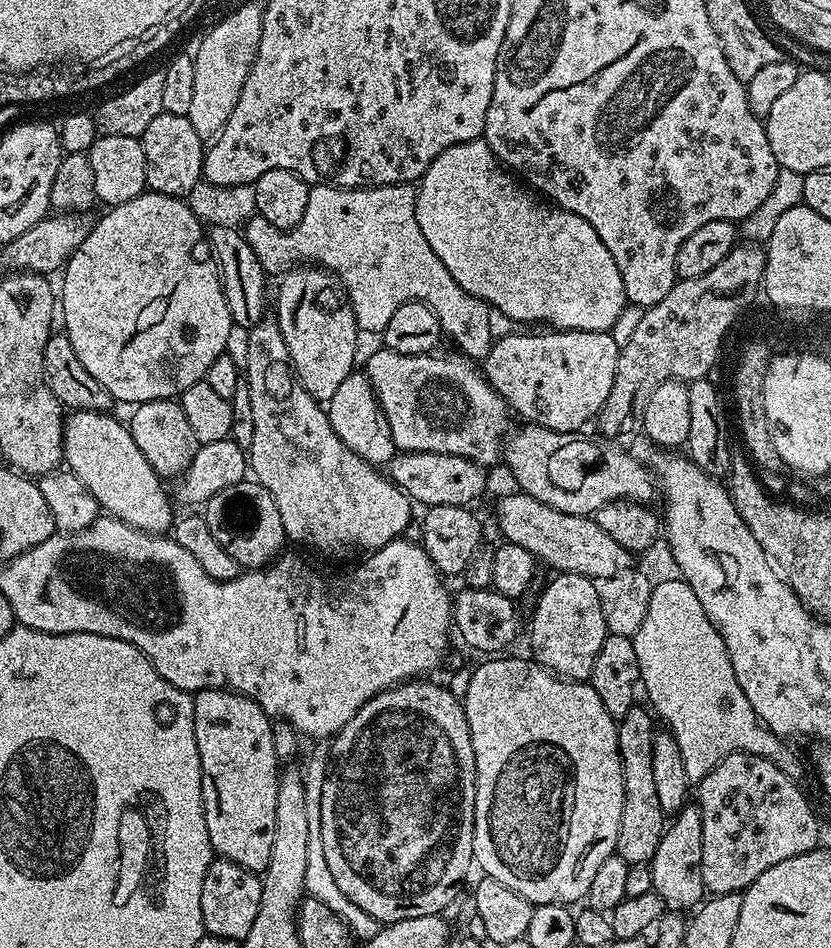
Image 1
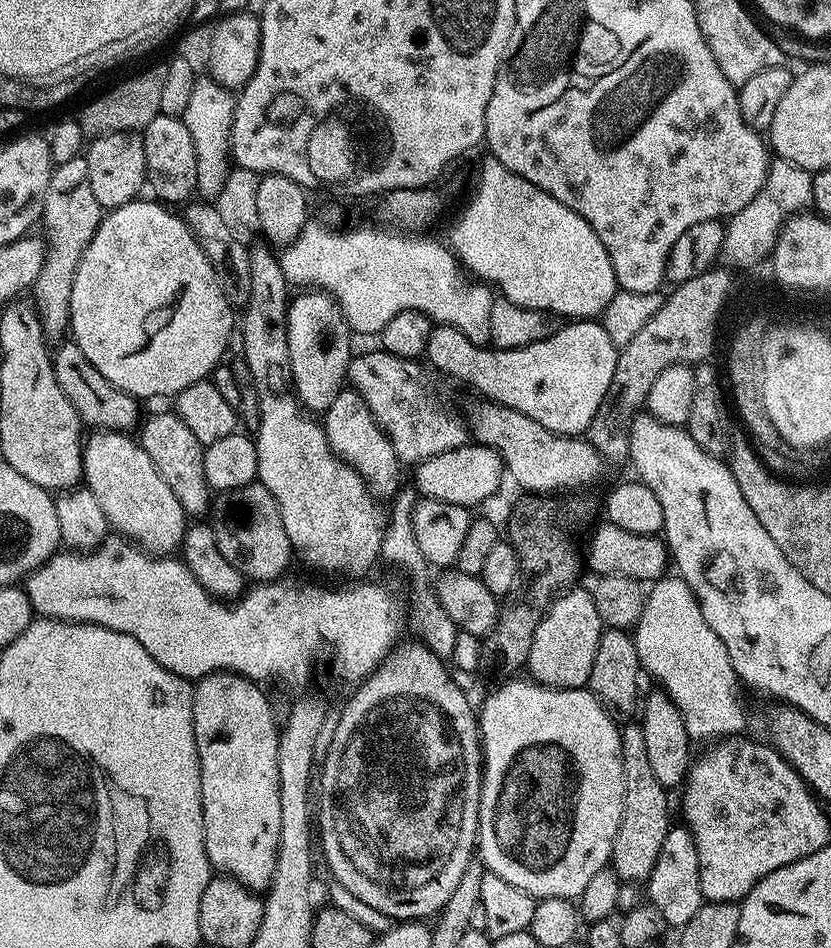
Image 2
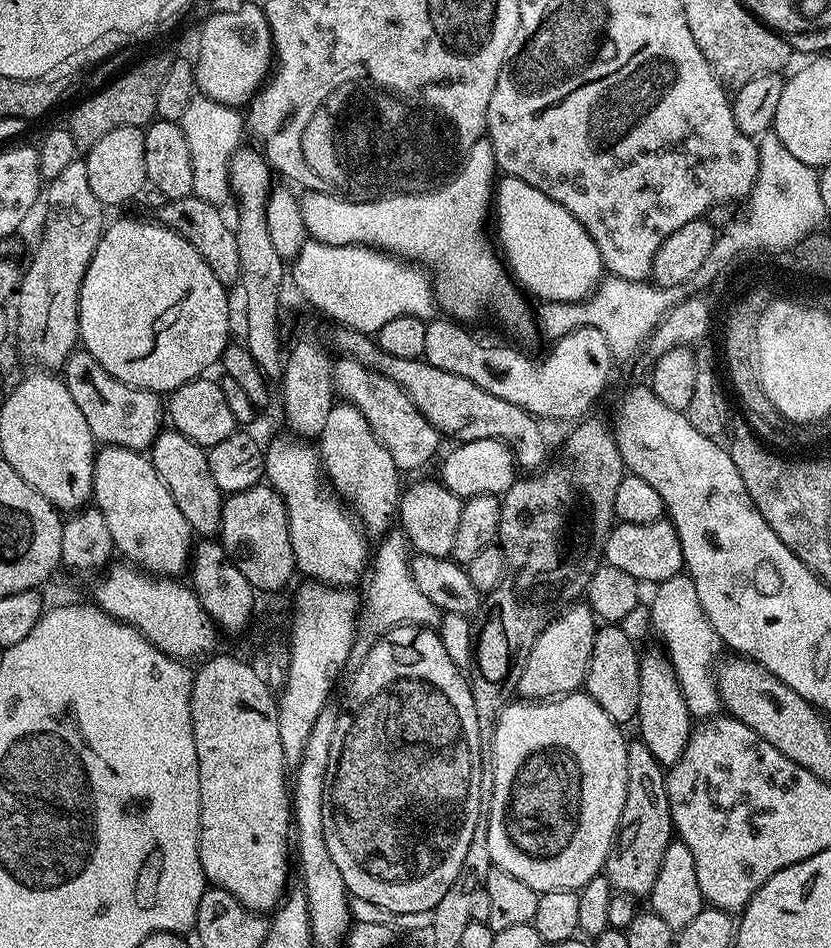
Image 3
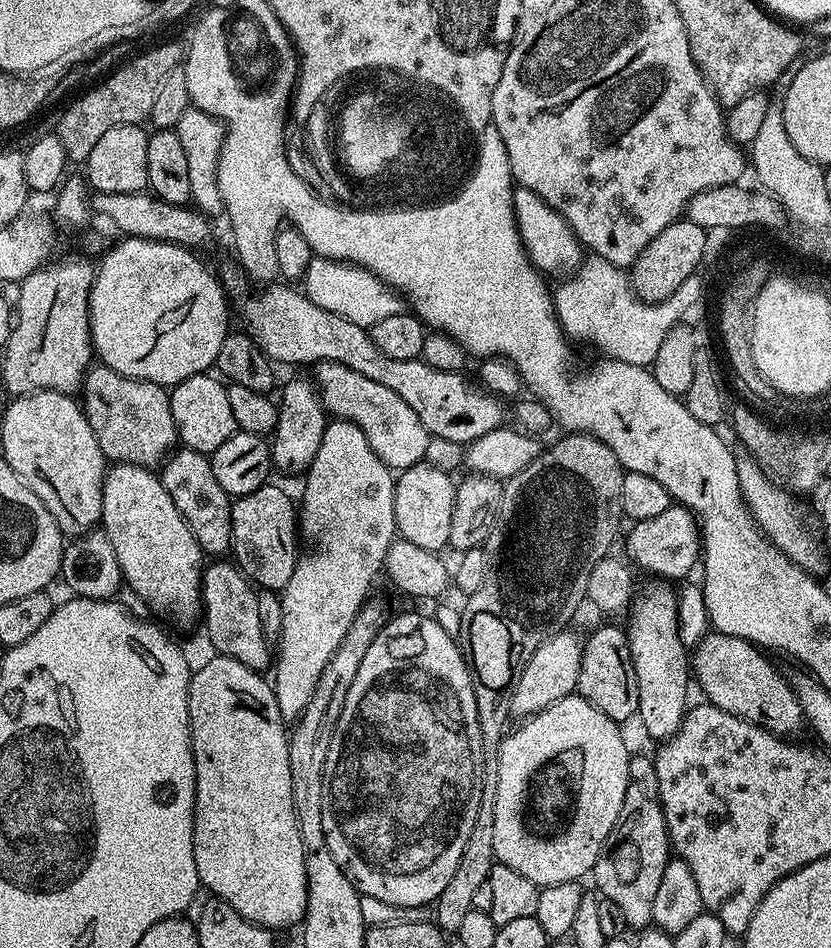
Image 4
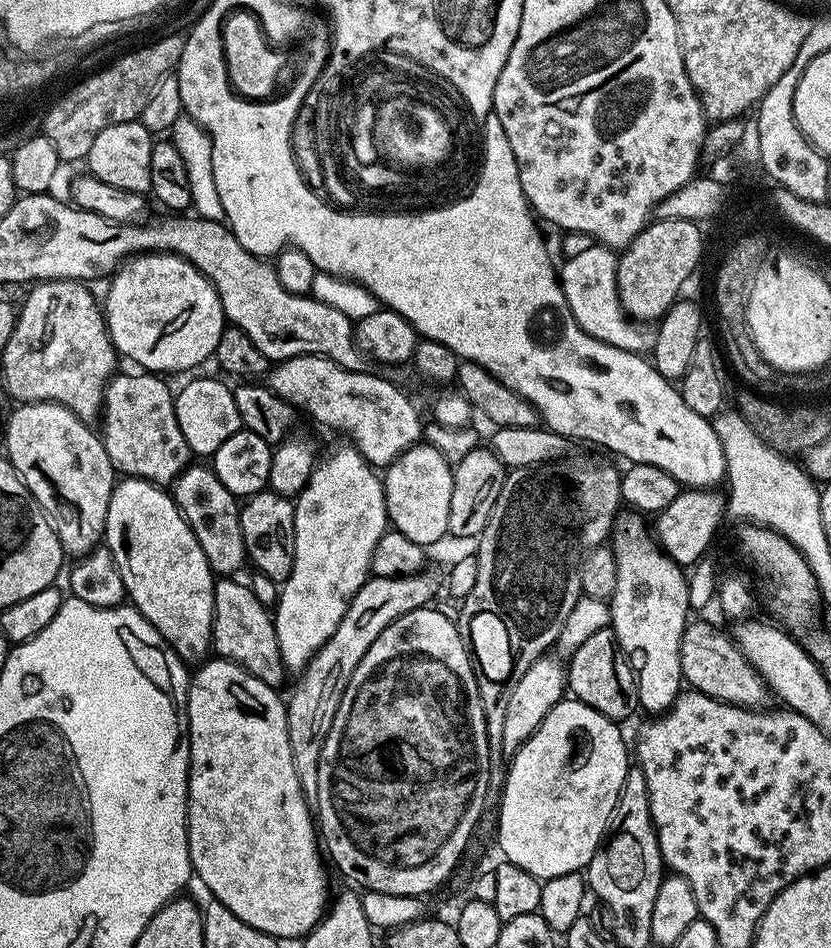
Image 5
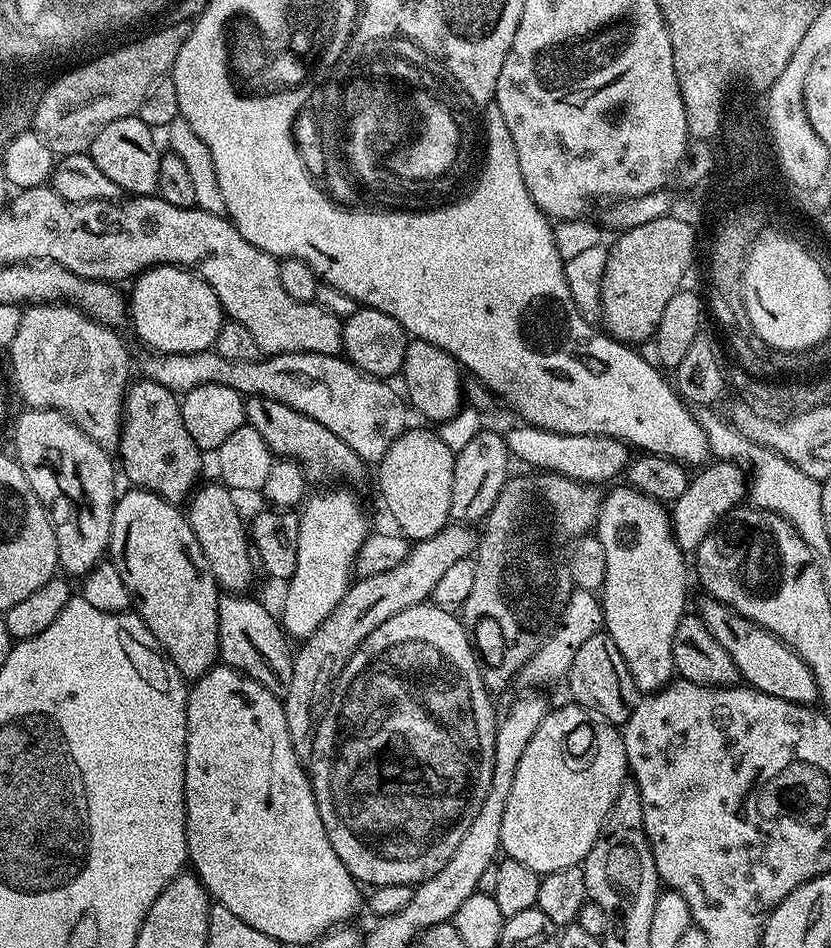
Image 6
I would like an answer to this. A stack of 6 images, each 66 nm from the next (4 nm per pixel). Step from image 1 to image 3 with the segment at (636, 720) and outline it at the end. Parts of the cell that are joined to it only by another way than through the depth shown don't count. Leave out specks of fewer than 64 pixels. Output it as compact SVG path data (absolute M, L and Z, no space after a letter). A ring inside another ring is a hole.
M639 738L628 740L626 750L626 806L622 810L620 831L617 832L612 848L608 851L608 861L603 866L603 875L607 876L608 883L616 892L624 892L627 896L637 898L647 897L654 886L654 878L658 878L658 870L662 870L662 858L666 855L666 846L674 839L670 802L666 794L665 765L656 761L654 754L650 754L646 742Z

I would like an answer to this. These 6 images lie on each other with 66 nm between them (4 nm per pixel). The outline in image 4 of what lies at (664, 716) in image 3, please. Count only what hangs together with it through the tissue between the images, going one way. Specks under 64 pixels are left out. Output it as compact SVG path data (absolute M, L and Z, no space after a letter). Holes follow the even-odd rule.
M652 582L656 584L648 584L644 589L639 589L638 594L633 595L632 603L627 609L626 617L628 616L628 624L626 623L626 631L628 634L628 649L632 655L632 665L634 666L634 678L638 682L638 721L644 727L644 732L648 736L653 736L656 742L669 740L676 733L678 726L684 721L684 714L690 707L688 701L688 680L690 684L690 658L686 653L686 646L680 641L680 623L678 622L678 606L676 605L677 589L668 582Z

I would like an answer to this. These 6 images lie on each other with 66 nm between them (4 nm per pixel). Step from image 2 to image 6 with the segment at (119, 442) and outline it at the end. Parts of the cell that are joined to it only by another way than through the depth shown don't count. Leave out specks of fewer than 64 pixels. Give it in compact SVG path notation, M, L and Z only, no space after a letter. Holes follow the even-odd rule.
M133 487L132 492L128 492L119 497L114 506L114 518L112 519L112 537L108 543L110 549L111 563L115 564L116 569L122 574L122 582L126 582L126 590L132 596L131 607L137 616L142 618L142 622L154 634L156 643L161 652L180 671L181 676L189 681L195 682L201 676L206 675L217 663L220 655L220 643L218 642L218 602L221 593L214 574L210 574L210 566L206 562L206 554L202 554L202 546L198 546L198 538L194 538L194 530L188 524L188 517L177 505L171 504L169 500L163 500L156 492L148 492L145 488Z

